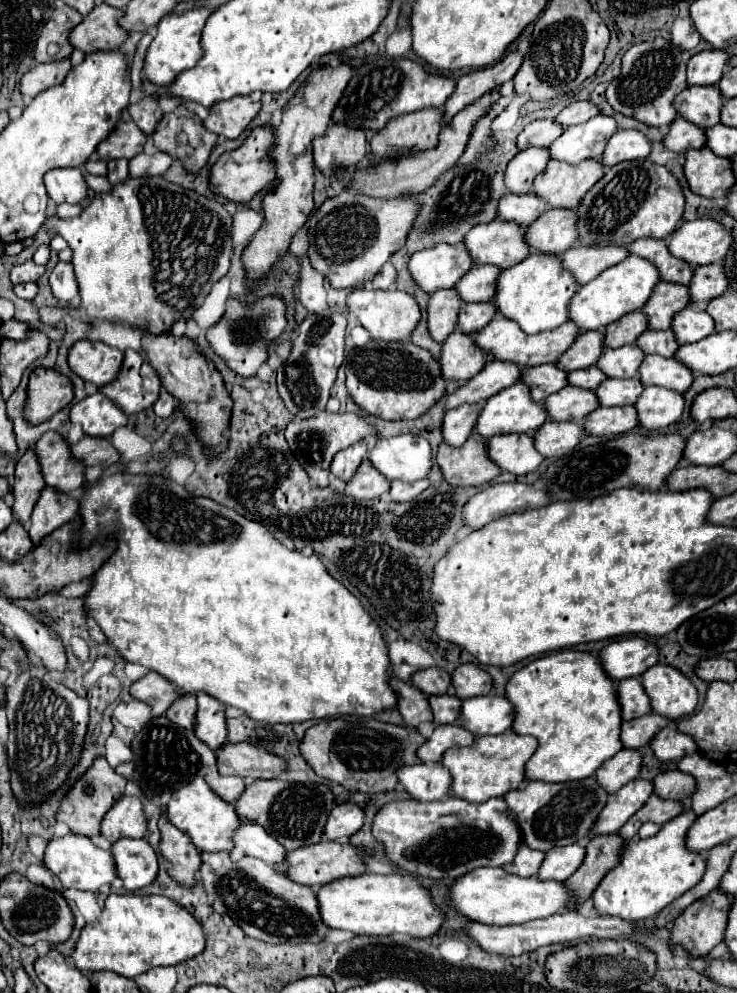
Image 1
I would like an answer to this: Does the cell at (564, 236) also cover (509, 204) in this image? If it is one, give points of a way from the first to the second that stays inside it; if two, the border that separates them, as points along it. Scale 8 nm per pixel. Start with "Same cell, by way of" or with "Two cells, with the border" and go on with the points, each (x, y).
Two cells, with the border (526, 229), (534, 221), (537, 221), (538, 217), (541, 217), (549, 208)

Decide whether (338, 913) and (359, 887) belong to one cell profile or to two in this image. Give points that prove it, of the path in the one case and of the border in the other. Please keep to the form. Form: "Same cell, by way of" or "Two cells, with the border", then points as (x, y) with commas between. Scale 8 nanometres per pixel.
Same cell, by way of (347, 900)

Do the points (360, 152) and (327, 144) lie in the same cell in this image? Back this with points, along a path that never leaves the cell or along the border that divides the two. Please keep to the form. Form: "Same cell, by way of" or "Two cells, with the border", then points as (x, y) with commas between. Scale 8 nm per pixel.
Same cell, by way of (342, 155)

